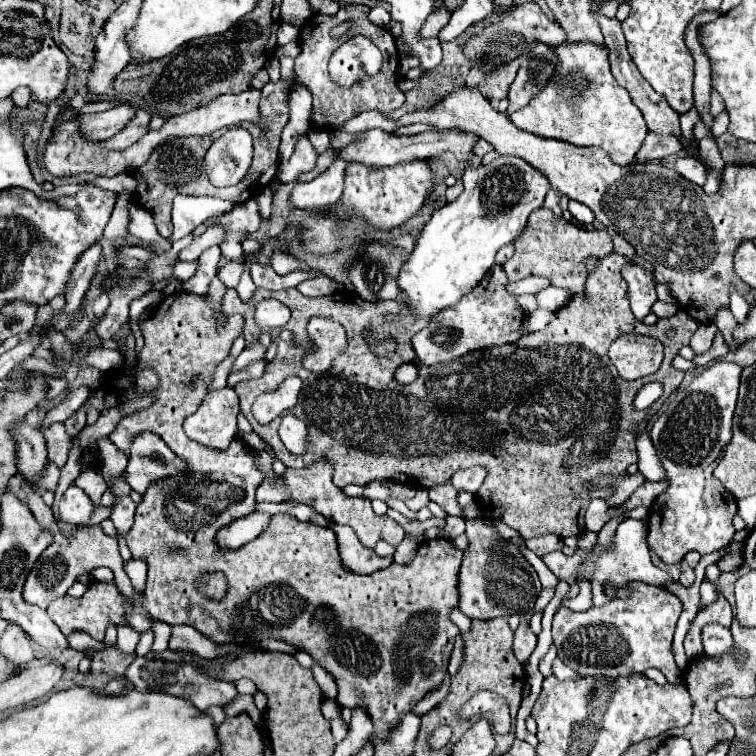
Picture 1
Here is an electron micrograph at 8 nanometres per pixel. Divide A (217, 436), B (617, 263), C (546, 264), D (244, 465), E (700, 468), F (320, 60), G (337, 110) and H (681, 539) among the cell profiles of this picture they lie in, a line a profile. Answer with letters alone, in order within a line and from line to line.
A
B
C
D
E H
F G

